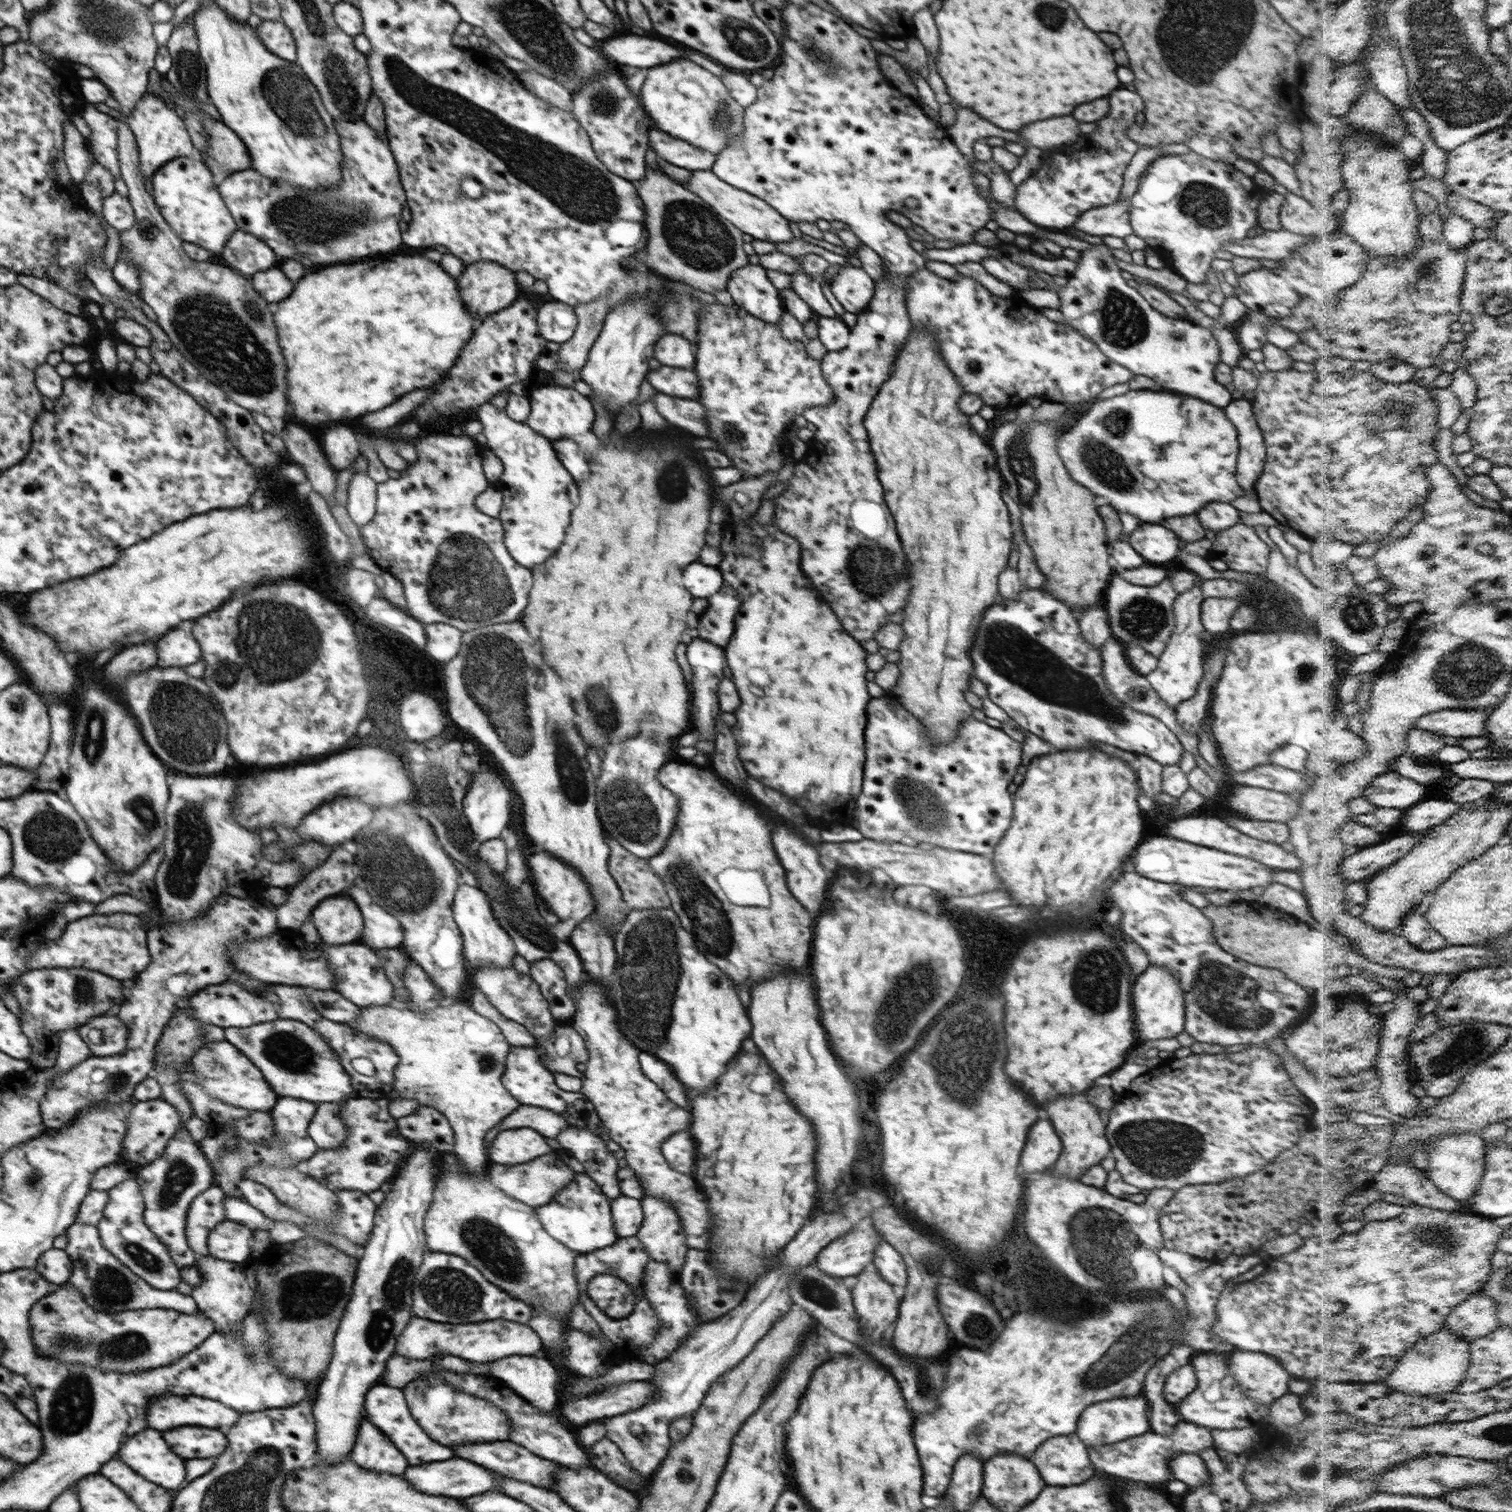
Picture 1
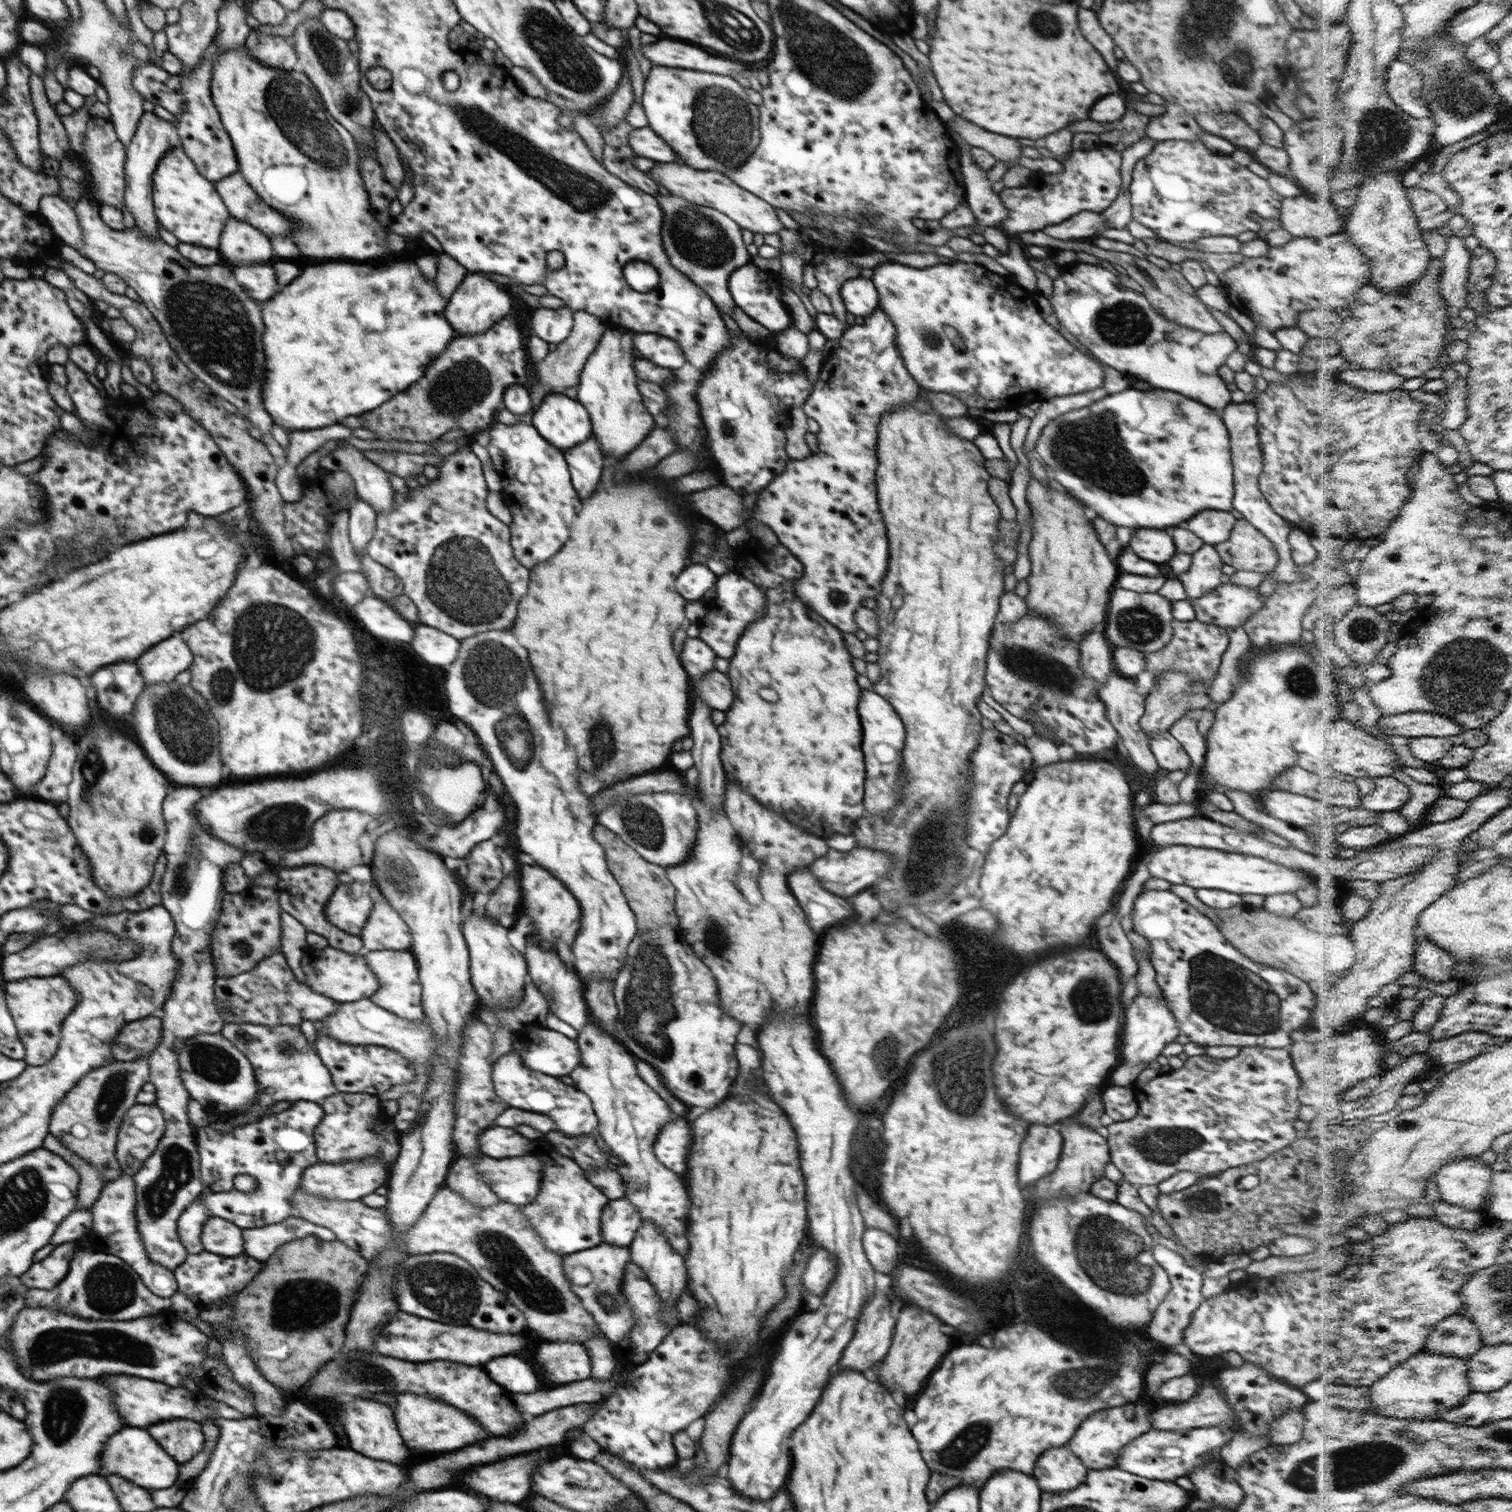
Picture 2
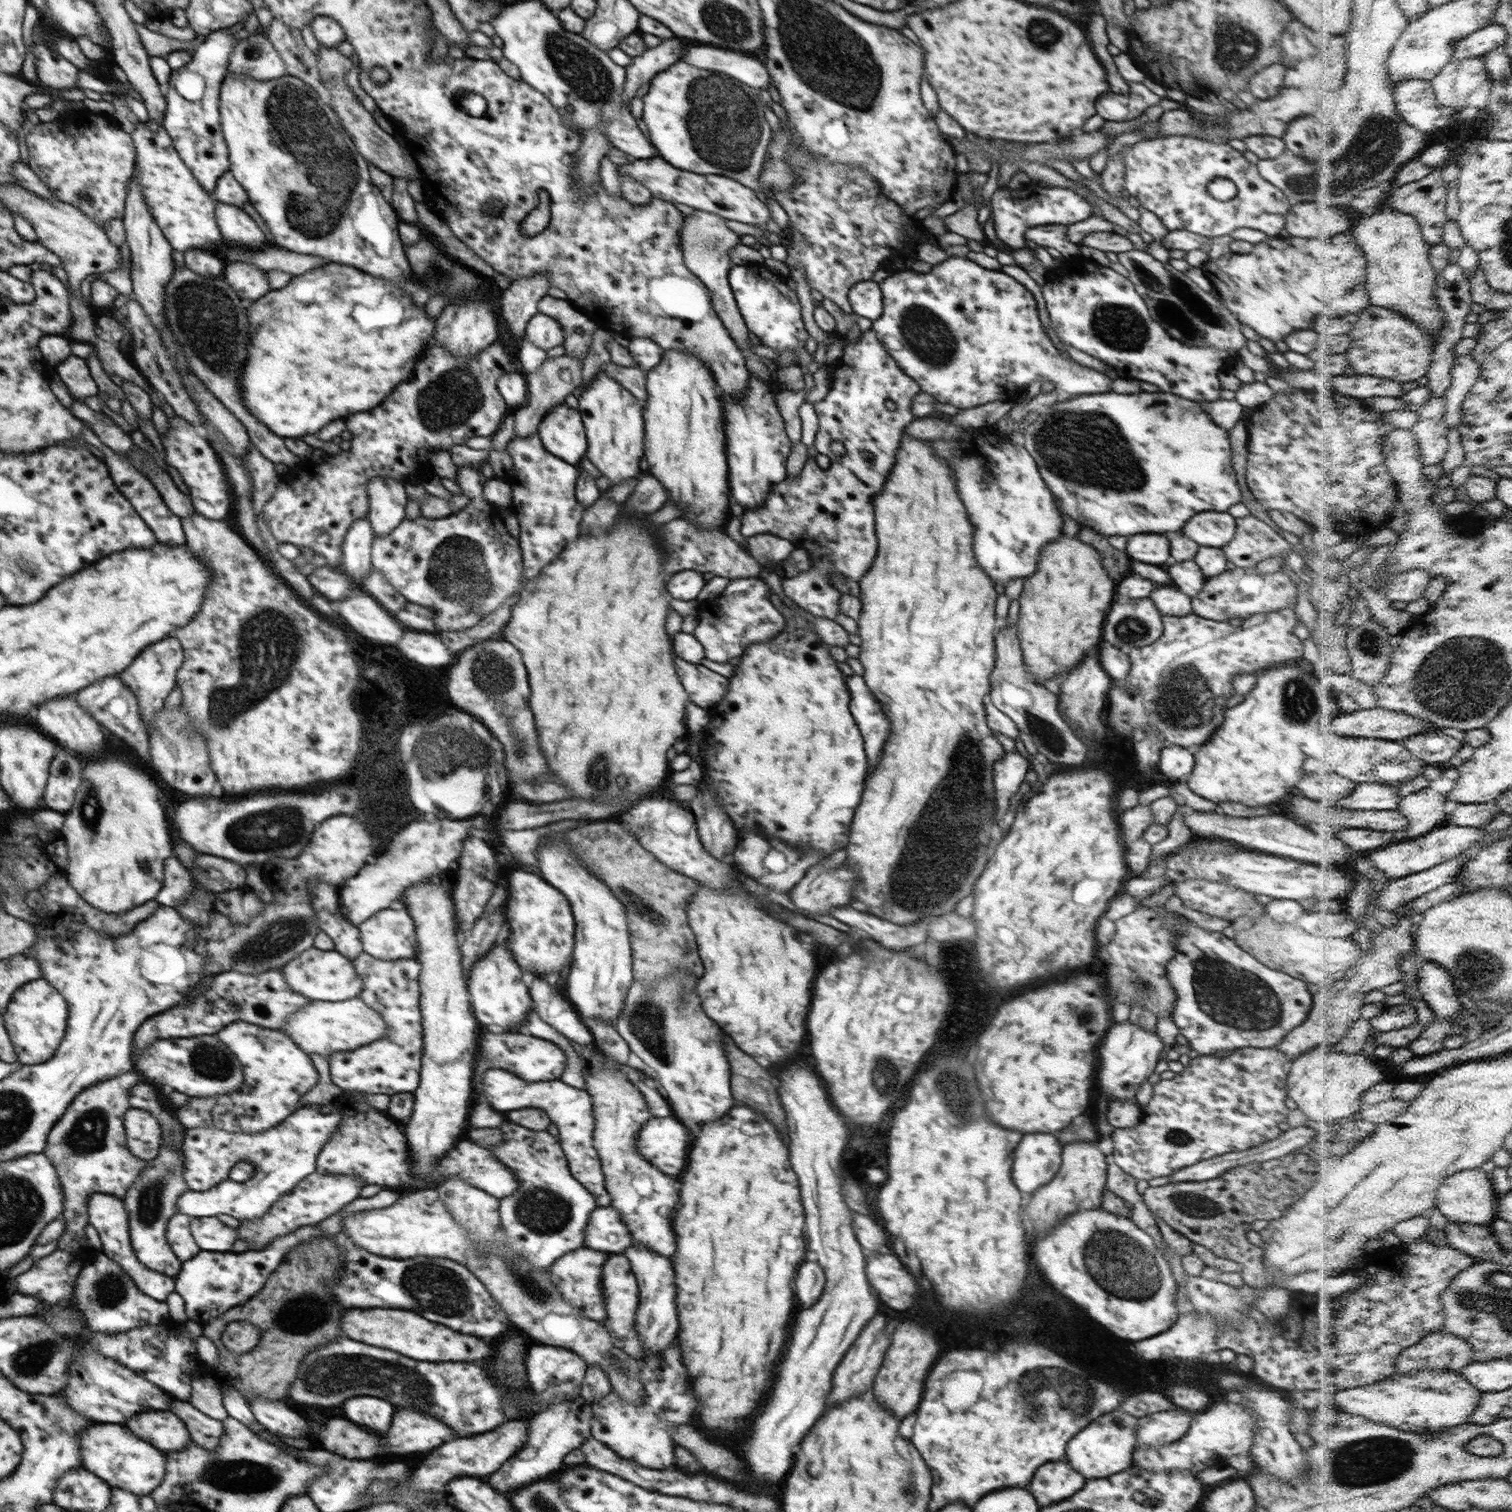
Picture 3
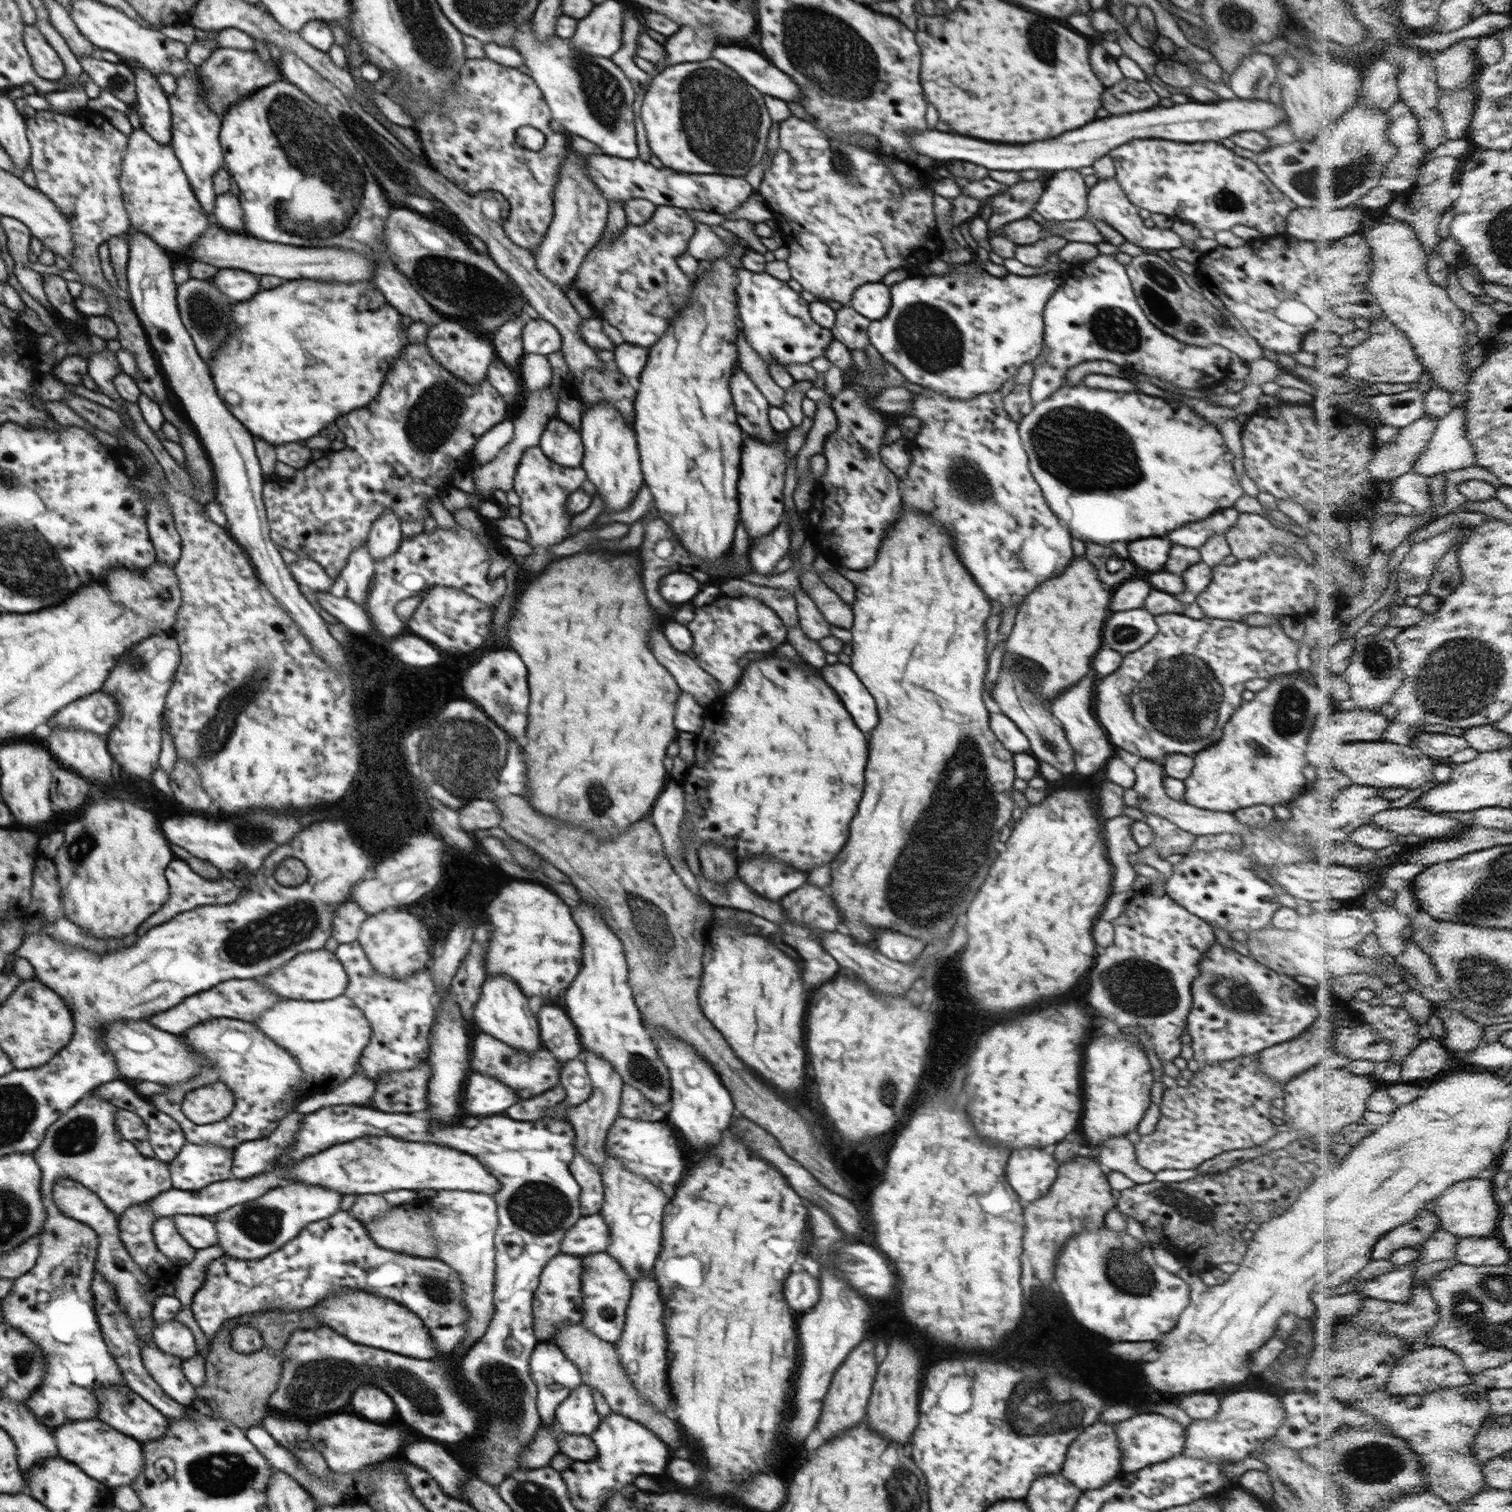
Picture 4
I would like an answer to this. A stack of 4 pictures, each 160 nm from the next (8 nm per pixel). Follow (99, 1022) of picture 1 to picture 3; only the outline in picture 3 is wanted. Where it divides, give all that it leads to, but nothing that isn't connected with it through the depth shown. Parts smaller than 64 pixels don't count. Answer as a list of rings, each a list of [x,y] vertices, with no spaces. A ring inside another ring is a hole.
[[[272,969],[256,975],[236,971],[216,975],[209,989],[191,1003],[179,1003],[172,1009],[147,1018],[136,1029],[133,1038],[134,1049],[142,1053],[142,1049],[158,1039],[216,1034],[227,1024],[236,1021],[280,1030],[293,1012],[312,1002],[289,988],[283,974],[283,969]]]

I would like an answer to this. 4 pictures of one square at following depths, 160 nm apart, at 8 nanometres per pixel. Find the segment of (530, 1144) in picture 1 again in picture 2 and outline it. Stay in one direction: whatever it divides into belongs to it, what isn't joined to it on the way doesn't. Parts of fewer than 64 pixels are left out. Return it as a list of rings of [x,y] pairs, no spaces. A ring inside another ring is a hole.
[[[488,1128],[479,1134],[480,1150],[492,1158],[524,1156],[528,1140],[510,1128]]]

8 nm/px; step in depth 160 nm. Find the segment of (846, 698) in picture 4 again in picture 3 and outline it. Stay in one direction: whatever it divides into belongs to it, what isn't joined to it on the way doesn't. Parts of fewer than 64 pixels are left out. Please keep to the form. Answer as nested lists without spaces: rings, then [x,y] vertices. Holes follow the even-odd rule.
[[[848,676],[846,678],[846,686],[850,690],[850,710],[852,716],[864,736],[864,748],[868,754],[868,764],[870,770],[874,770],[882,744],[888,738],[888,730],[890,724],[884,716],[884,712],[880,710],[878,700],[874,698],[874,694],[868,690],[868,686],[864,684],[862,676]]]

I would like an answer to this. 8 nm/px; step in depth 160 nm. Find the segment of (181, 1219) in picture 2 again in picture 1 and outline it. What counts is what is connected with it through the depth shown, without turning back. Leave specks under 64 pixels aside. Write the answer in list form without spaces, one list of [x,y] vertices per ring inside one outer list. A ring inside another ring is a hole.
[[[212,1186],[208,1190],[201,1192],[190,1203],[187,1210],[187,1221],[185,1235],[188,1246],[203,1256],[209,1254],[207,1238],[209,1232],[224,1220],[223,1200],[227,1197],[224,1191],[217,1186]]]

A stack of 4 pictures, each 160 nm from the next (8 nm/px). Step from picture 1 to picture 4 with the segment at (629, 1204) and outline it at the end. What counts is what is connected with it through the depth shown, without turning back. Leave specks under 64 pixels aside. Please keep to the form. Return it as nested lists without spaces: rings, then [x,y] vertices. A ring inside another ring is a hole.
[[[600,1214],[581,1216],[562,1239],[560,1253],[587,1255],[604,1252],[610,1244],[608,1225]]]

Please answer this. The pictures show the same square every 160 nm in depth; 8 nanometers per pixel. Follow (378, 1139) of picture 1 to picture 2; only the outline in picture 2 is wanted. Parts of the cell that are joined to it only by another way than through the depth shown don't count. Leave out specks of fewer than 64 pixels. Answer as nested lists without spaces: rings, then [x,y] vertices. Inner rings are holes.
[[[366,1158],[360,1162],[316,1162],[309,1166],[301,1176],[301,1188],[308,1194],[320,1198],[342,1201],[360,1201],[367,1194],[374,1193],[379,1186],[386,1185],[390,1170],[385,1162],[378,1162],[378,1158]]]

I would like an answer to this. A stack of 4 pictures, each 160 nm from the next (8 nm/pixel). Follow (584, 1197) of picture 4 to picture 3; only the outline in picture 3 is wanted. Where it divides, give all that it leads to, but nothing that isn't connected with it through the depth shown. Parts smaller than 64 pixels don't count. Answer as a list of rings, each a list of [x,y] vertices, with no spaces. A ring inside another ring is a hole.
[[[489,1068],[483,1072],[481,1090],[485,1096],[484,1104],[490,1102],[492,1108],[496,1110],[518,1110],[518,1108],[544,1110],[559,1129],[559,1143],[563,1148],[573,1177],[594,1195],[596,1206],[611,1206],[611,1198],[605,1185],[606,1176],[601,1169],[601,1160],[597,1150],[593,1147],[595,1118],[593,1117],[592,1098],[587,1090],[570,1086],[560,1079],[530,1084],[501,1068]]]

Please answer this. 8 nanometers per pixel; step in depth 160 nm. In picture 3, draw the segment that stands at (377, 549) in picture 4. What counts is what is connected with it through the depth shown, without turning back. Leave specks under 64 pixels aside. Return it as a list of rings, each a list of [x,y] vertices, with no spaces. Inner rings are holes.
[[[376,477],[368,482],[369,523],[374,536],[390,534],[404,519],[406,486],[392,478]]]

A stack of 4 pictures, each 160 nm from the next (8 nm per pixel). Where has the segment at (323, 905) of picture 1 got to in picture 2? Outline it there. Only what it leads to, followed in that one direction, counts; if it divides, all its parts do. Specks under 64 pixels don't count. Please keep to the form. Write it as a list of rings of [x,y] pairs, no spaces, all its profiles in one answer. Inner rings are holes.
[[[372,879],[366,883],[352,881],[339,885],[326,903],[327,919],[347,933],[360,936],[375,903],[370,893],[377,883]]]

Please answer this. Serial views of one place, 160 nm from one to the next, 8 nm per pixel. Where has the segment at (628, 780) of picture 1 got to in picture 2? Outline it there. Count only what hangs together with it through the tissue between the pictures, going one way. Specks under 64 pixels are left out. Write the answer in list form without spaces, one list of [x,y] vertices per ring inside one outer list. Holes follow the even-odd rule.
[[[636,793],[631,798],[628,798],[628,796],[627,798],[621,798],[598,814],[596,823],[614,832],[627,846],[634,848],[647,862],[663,866],[665,869],[688,861],[694,843],[696,843],[696,833],[698,833],[698,828],[696,828],[698,827],[698,813],[692,806],[691,800],[680,793]]]

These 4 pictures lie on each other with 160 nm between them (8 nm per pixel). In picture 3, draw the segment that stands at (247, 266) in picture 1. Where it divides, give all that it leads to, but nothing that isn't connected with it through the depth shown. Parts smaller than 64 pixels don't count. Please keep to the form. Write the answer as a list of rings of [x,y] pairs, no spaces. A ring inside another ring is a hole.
[[[217,201],[217,206],[216,218],[220,232],[232,246],[244,246],[244,248],[266,246],[264,232],[243,208],[220,201]]]

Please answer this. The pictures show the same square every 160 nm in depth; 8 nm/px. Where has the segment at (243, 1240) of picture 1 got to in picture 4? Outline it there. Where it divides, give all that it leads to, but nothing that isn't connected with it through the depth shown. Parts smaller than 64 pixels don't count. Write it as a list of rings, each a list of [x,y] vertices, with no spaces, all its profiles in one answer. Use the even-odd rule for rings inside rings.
[[[183,1214],[174,1215],[172,1220],[190,1246],[203,1249],[217,1244],[217,1227],[206,1217]]]

